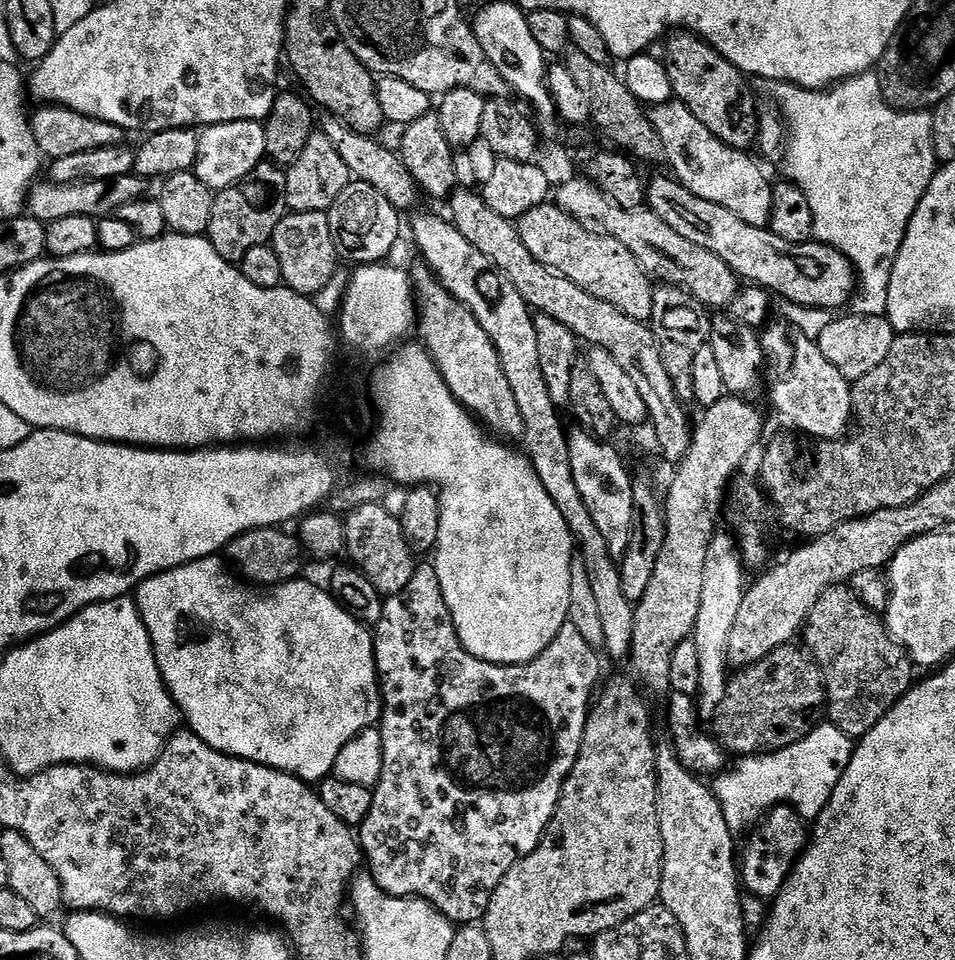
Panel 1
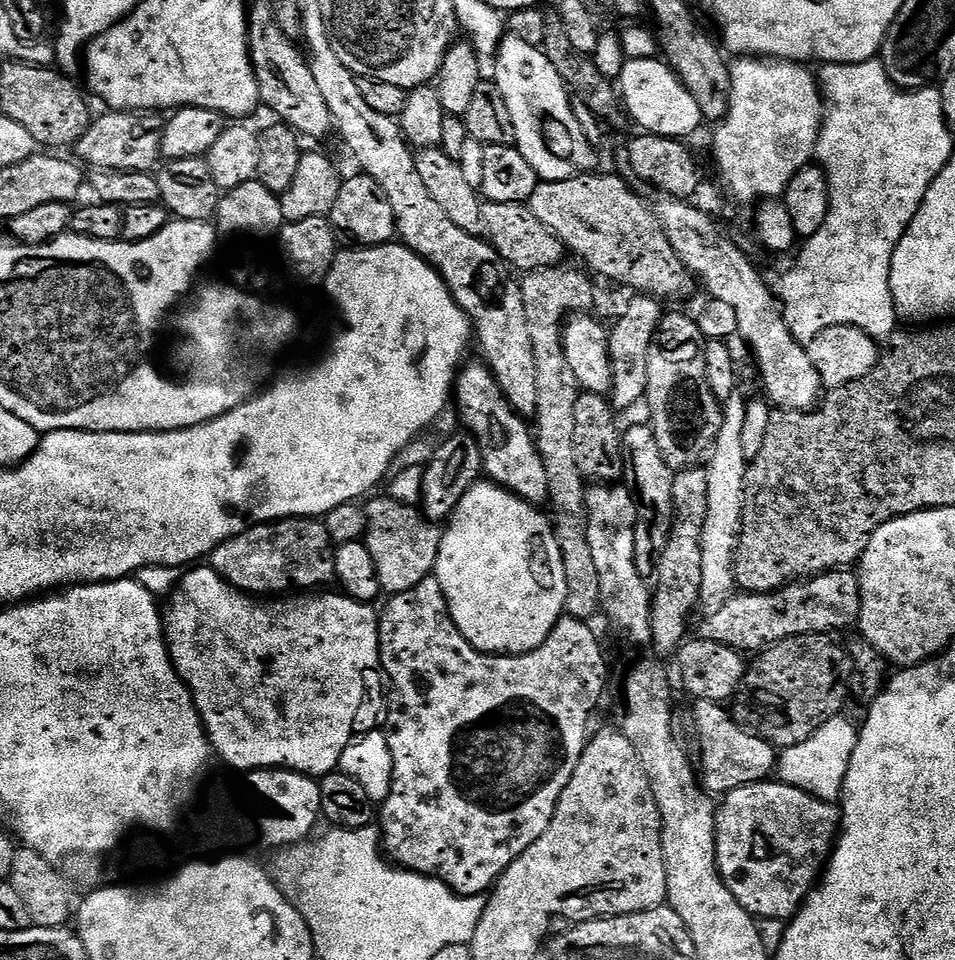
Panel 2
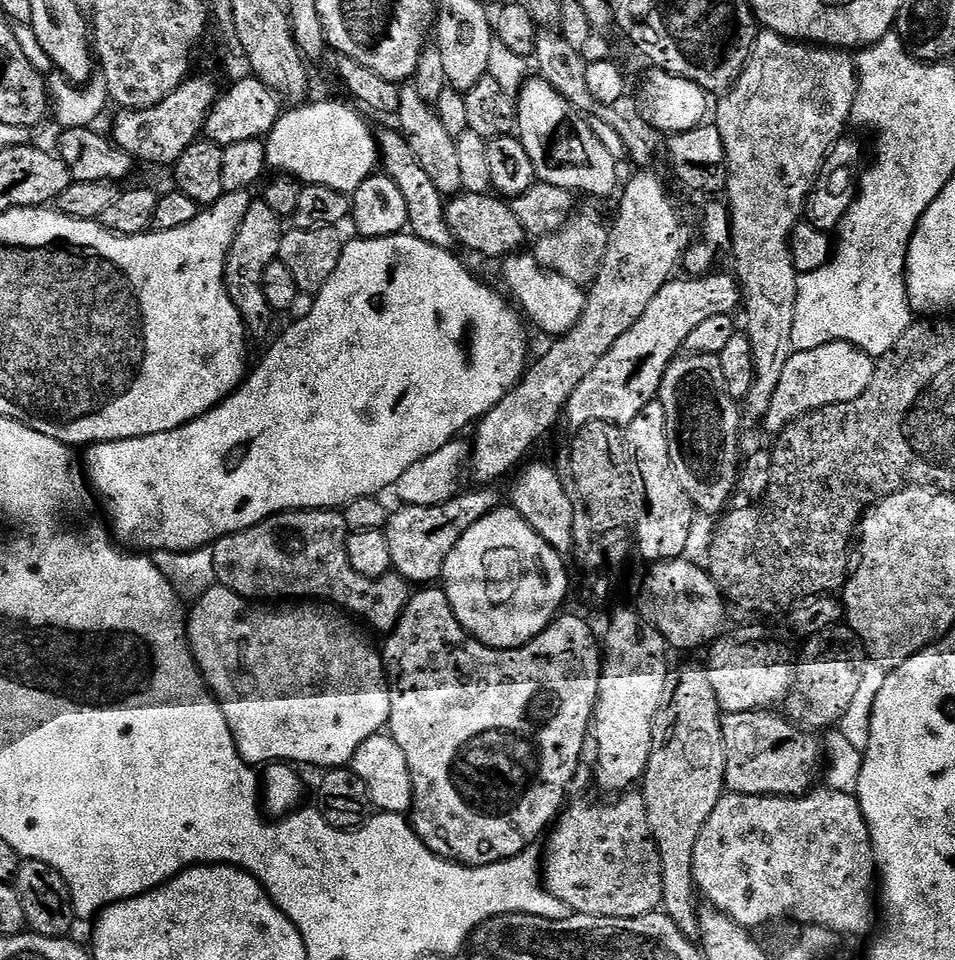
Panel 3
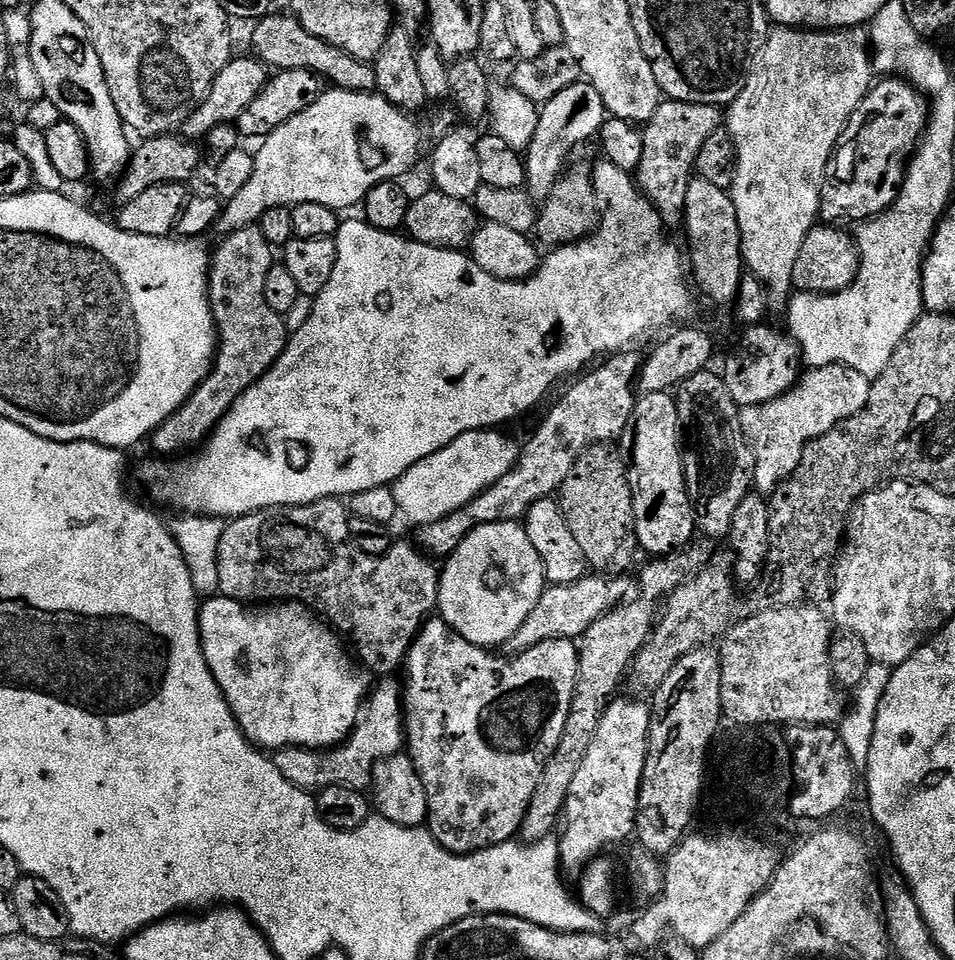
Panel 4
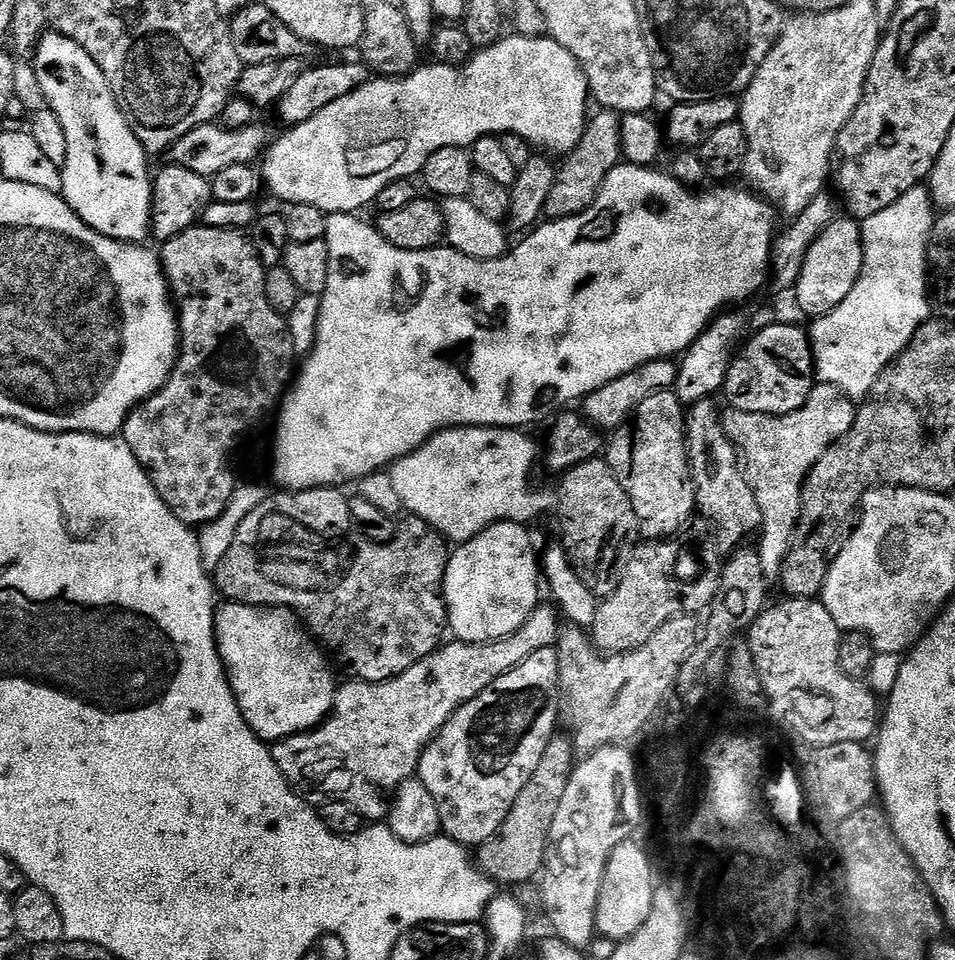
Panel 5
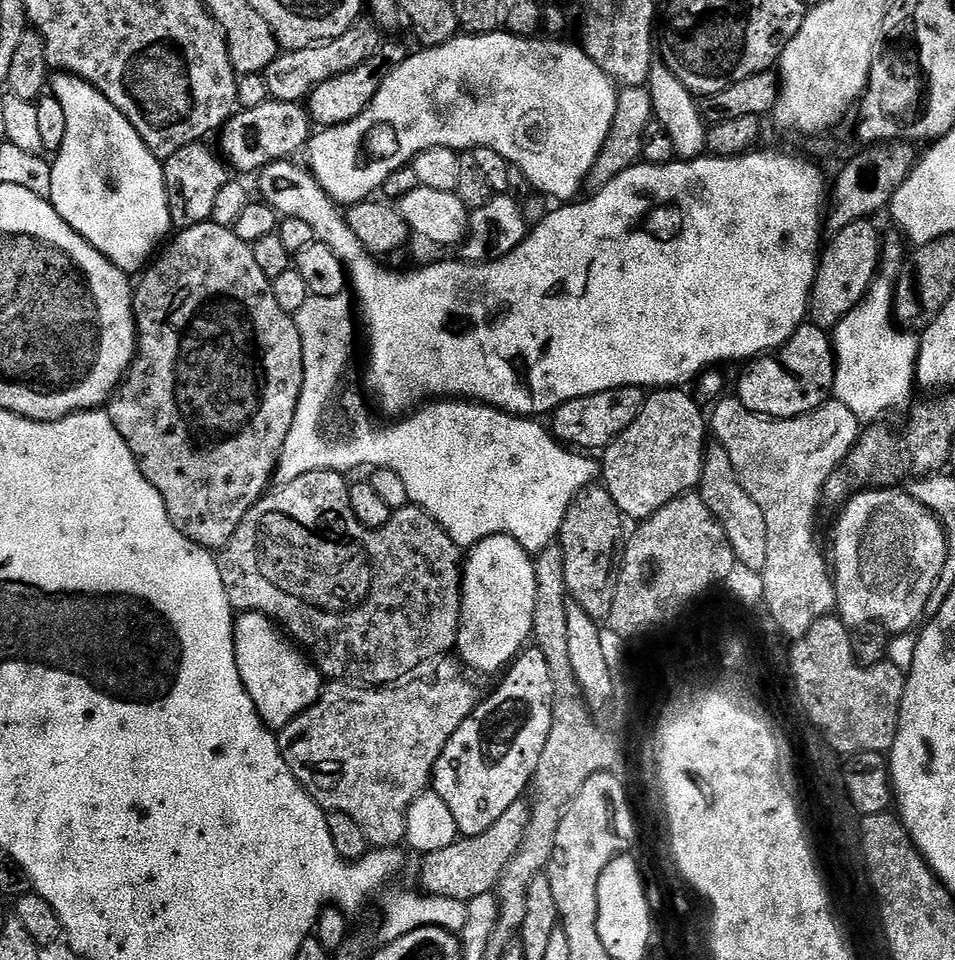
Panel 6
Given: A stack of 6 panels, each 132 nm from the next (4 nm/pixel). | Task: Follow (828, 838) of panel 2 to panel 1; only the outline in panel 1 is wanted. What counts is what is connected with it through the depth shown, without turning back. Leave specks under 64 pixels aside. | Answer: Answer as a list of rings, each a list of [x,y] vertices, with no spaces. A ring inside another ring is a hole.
[[[777,806],[767,813],[751,829],[752,837],[742,848],[742,859],[738,864],[738,875],[743,887],[748,888],[765,902],[771,901],[784,888],[789,873],[792,872],[801,852],[806,847],[806,824],[800,819],[799,812],[787,806]]]

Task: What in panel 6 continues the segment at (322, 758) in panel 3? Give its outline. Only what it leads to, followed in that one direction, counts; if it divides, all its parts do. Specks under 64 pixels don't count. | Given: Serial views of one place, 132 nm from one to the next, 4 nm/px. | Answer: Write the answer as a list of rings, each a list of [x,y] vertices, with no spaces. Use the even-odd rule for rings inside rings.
[[[261,612],[239,613],[234,620],[232,637],[238,674],[258,714],[269,728],[279,730],[286,727],[319,698],[322,691],[319,668],[277,627],[271,616],[263,616]]]

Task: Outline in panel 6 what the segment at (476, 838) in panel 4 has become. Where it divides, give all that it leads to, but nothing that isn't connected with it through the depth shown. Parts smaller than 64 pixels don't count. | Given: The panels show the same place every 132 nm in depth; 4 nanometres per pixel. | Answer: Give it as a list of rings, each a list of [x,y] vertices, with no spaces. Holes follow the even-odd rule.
[[[535,646],[525,647],[503,676],[504,681],[497,686],[496,692],[489,696],[487,693],[468,715],[466,722],[454,730],[432,771],[431,791],[446,802],[464,838],[490,830],[490,826],[494,826],[494,822],[498,822],[498,818],[502,818],[502,814],[506,814],[506,810],[510,810],[510,806],[514,806],[514,802],[521,800],[529,791],[532,776],[538,770],[538,758],[542,758],[542,749],[550,738],[556,685],[552,683],[546,654]]]

